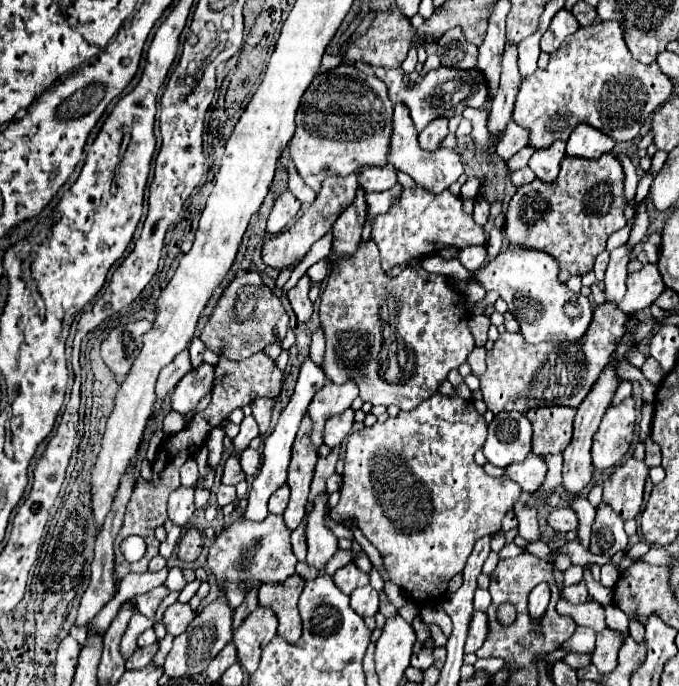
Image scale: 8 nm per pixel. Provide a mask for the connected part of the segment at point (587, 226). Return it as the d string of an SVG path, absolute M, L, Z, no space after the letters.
M605 153L599 159L583 159L583 157L565 157L561 161L561 173L557 181L545 183L535 179L527 185L521 185L509 201L507 217L505 217L505 233L511 247L525 247L549 253L559 263L559 281L565 283L571 275L585 275L593 269L595 257L605 251L605 243L611 233L625 227L623 217L623 167L615 155Z

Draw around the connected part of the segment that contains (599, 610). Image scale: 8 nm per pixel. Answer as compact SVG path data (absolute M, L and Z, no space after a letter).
M559 599L557 611L561 615L573 617L573 621L577 625L585 625L585 627L591 627L595 631L603 631L605 629L605 609L595 599L583 603L583 605L577 605L577 607L573 607L571 603L565 603L563 599Z

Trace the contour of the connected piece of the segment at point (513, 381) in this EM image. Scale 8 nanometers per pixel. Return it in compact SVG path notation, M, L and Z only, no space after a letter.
M603 303L593 311L593 323L589 327L589 335L585 335L583 343L587 345L553 345L539 343L529 345L521 339L521 333L503 333L495 347L487 353L487 371L481 375L481 393L489 411L495 415L501 411L519 411L527 413L533 407L549 407L549 405L569 405L579 407L581 399L589 393L589 387L597 381L597 375L609 363L617 339L623 335L623 325L627 323L627 315Z

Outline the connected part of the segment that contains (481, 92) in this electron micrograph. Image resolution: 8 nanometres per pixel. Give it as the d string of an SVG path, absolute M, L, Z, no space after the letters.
M373 67L375 75L385 81L385 85L389 87L389 97L393 99L393 103L399 103L403 101L409 111L411 111L411 119L413 119L413 125L417 127L417 131L421 131L431 119L437 119L437 117L453 117L457 113L463 113L463 109L467 107L483 107L489 99L489 85L487 85L487 79L481 71L475 69L451 69L451 67L439 67L431 73L427 73L422 81L413 87L413 89L407 89L403 87L403 81L401 81L401 69L385 69L385 67Z

